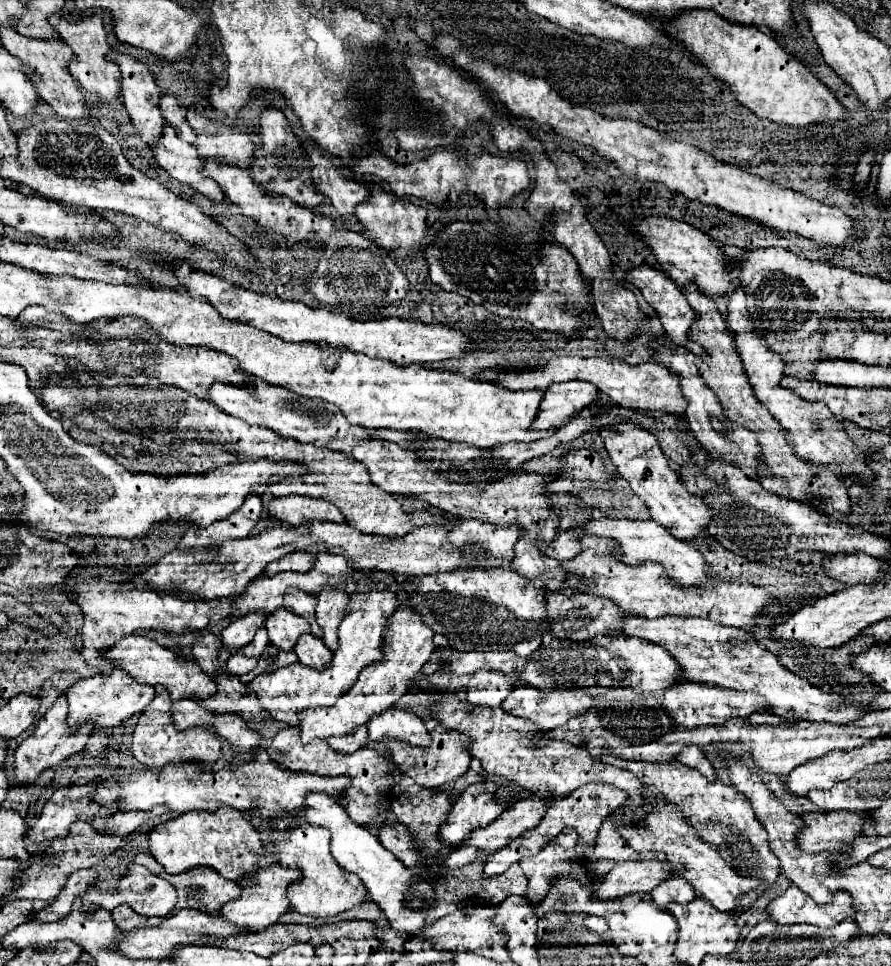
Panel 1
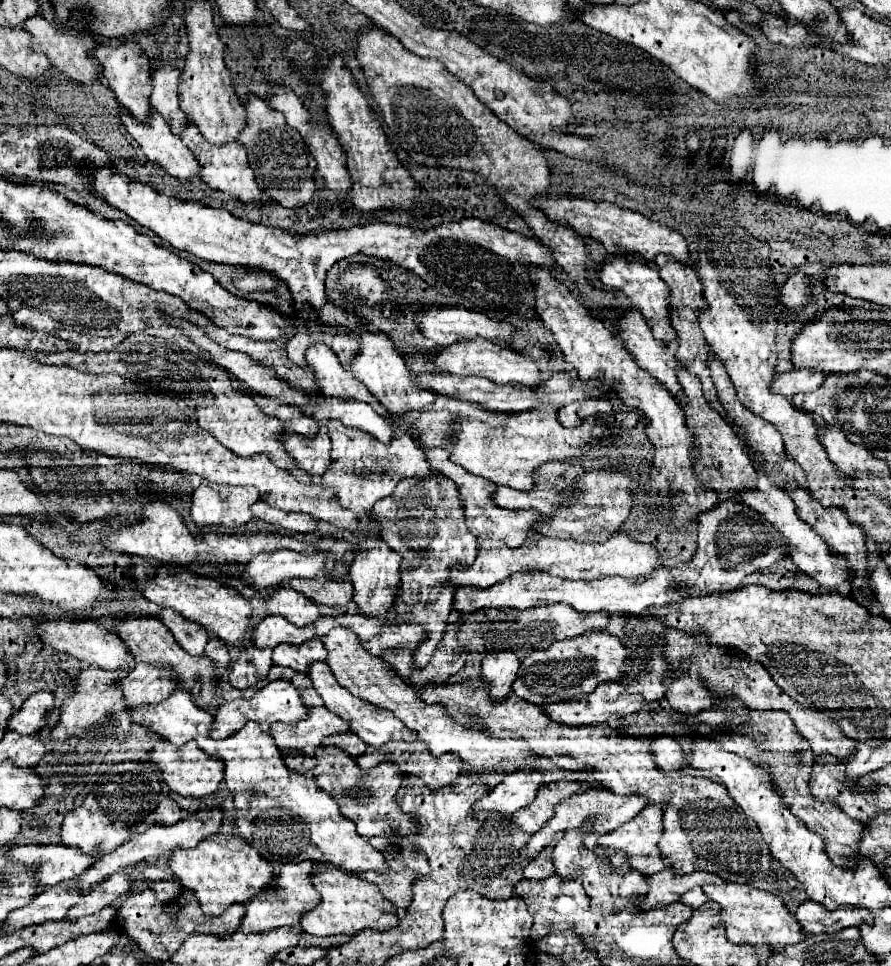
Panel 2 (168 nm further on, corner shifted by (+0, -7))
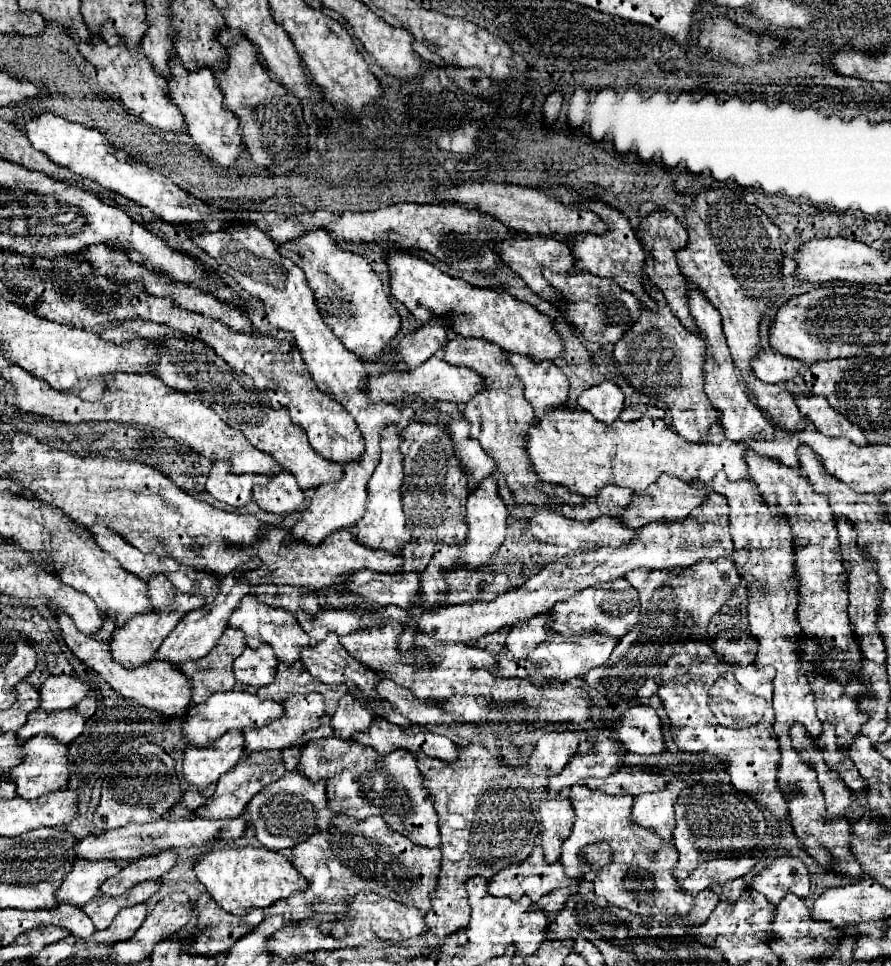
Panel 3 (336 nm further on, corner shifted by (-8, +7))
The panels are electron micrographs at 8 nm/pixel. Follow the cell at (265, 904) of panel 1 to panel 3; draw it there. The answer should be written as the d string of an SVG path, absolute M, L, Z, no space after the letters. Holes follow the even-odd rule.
M335 816L331 830L321 830L309 840L293 848L293 862L309 882L305 892L295 892L289 900L267 908L269 916L289 916L293 920L307 920L311 914L333 912L343 914L349 910L353 896L361 892L375 892L383 898L415 906L423 914L431 908L431 894L437 890L441 868L439 848L421 848L409 842L407 836L393 832L379 816L353 820L351 816ZM371 860L371 862L369 862ZM435 860L435 862L433 862ZM311 881L315 881L313 884Z

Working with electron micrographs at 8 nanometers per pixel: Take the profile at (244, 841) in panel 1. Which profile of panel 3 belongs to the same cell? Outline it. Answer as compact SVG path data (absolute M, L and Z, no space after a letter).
M251 846L243 850L209 852L197 860L195 874L211 898L235 916L245 916L251 908L269 908L275 902L289 898L293 892L303 892L309 886L283 854L257 848L253 850Z

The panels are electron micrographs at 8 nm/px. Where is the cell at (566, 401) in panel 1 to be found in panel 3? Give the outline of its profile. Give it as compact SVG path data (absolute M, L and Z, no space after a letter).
M605 380L605 382L585 390L579 396L577 404L585 412L593 414L597 420L611 424L613 420L619 418L619 412L623 410L623 400L625 400L625 396L623 396L621 388L615 382Z

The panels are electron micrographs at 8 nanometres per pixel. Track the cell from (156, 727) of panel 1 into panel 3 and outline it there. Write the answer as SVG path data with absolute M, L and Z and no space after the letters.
M227 732L209 748L187 748L183 760L185 780L193 786L215 784L221 774L229 772L243 756L243 734Z

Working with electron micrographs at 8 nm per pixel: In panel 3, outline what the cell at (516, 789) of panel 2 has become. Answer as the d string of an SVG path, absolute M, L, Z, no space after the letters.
M547 732L535 746L527 772L531 776L559 774L569 758L577 754L579 740L573 732Z

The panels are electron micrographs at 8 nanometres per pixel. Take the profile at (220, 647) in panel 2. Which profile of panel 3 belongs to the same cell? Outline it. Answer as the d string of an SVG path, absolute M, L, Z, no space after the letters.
M227 628L219 638L219 642L215 644L215 648L205 658L177 666L189 678L193 704L207 700L215 692L233 688L235 676L231 664L245 648L247 642L243 632L235 628Z

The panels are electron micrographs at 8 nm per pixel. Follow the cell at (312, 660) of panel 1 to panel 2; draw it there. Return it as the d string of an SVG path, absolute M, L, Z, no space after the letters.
M313 662L313 664L309 664L309 678L313 682L313 688L323 698L325 706L333 714L337 714L341 718L349 718L349 722L353 726L351 732L355 732L365 744L379 748L379 746L383 746L383 744L387 744L391 740L405 740L405 742L415 742L417 740L417 732L409 730L399 718L395 718L393 714L389 714L389 710L381 710L381 708L377 708L377 706L373 706L369 702L361 702L361 698L349 694L349 690L343 688L335 680L335 676L331 674L331 670L329 670L329 666L325 662Z

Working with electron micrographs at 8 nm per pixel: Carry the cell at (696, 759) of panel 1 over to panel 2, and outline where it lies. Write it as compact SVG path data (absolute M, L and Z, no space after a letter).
M661 737L659 741L655 741L653 754L655 754L657 766L661 766L663 770L668 772L682 771L681 767L685 763L685 754L681 750L681 744L675 738L666 740L666 737Z

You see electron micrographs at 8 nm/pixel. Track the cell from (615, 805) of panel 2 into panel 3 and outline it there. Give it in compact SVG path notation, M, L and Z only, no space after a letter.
M619 770L607 776L607 780L601 780L597 784L601 784L601 790L607 794L625 794L625 792L641 794L659 790L655 778L649 776L647 772L627 772L627 770Z

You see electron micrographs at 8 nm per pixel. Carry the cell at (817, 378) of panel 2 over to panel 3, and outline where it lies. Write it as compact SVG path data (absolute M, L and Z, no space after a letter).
M767 348L767 350L761 350L751 360L751 370L765 384L779 384L795 378L803 370L803 364L799 360L789 360L779 352L773 352L771 348Z

